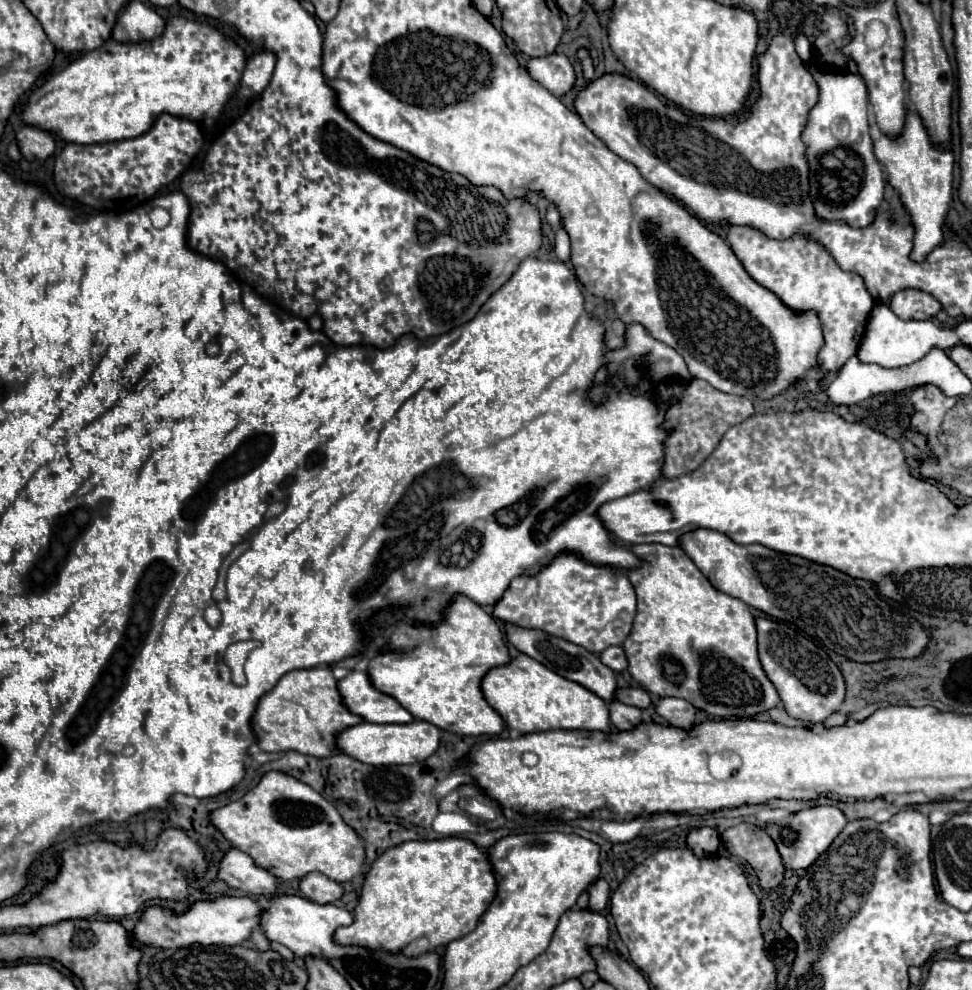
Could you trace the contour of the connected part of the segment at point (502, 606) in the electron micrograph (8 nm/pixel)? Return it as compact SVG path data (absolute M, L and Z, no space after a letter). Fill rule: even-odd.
M560 553L536 577L516 577L504 597L494 605L494 617L516 627L540 629L552 637L560 637L574 645L580 645L590 653L602 653L610 645L622 645L624 639L630 635L632 621L636 617L636 595L632 583L624 573L586 565L580 557L574 557L572 553Z

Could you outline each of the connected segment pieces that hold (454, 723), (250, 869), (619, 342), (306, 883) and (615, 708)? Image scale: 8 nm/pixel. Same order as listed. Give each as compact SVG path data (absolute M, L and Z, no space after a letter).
M458 595L446 609L444 621L440 625L416 627L410 623L400 623L390 635L388 645L392 651L376 655L370 661L368 675L376 689L380 689L386 695L392 695L416 719L428 721L444 731L458 735L500 735L504 731L504 719L486 703L480 683L490 669L508 665L510 653L504 641L504 633L480 605L476 605L464 595Z
M230 849L220 863L220 879L230 887L250 895L270 897L276 893L278 879L264 867L258 867L246 853Z
M614 321L610 327L608 327L608 333L606 333L606 345L610 345L610 349L618 349L624 345L624 323L622 321Z
M310 873L300 881L300 891L304 897L308 897L314 903L326 905L334 903L344 895L342 885L336 881L330 881L328 877L322 877L322 873Z
M614 701L608 707L610 707L610 721L618 731L630 731L642 723L640 709L634 709L630 705L622 705L620 701Z

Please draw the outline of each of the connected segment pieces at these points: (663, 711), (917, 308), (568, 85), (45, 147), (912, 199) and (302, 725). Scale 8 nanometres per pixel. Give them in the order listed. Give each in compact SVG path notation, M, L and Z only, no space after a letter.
M676 697L660 699L658 705L656 705L656 711L670 725L684 729L684 731L690 731L696 723L696 709L688 701L682 701L682 699L676 699Z
M904 289L890 299L890 309L900 319L910 321L910 319L930 319L942 309L942 305L934 297L930 297L930 293Z
M562 53L534 57L526 63L526 69L534 81L538 81L548 91L552 91L556 97L562 97L564 93L568 93L576 81L572 63Z
M24 125L18 131L16 141L20 145L22 155L28 161L46 159L46 157L50 157L54 153L54 137L52 137L52 133L42 131L38 127L32 127L32 125Z
M906 111L902 135L892 141L888 135L882 135L878 141L874 141L874 155L884 165L890 185L900 193L902 203L906 205L916 227L912 259L924 261L926 255L942 243L942 225L946 221L952 199L952 151L940 149L936 143L932 143L920 115Z
M314 667L286 673L276 687L260 699L256 715L252 719L262 751L300 751L304 755L332 757L340 753L336 737L340 731L362 723L360 715L350 713L344 705L338 681L328 667Z

